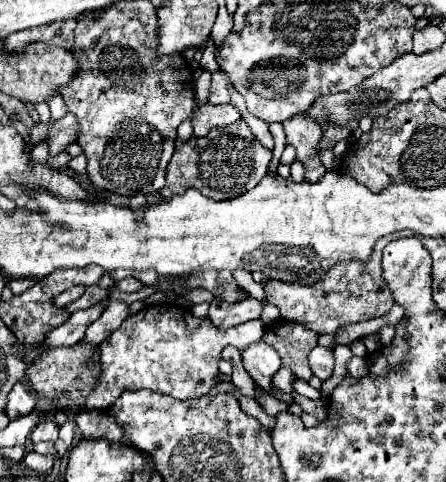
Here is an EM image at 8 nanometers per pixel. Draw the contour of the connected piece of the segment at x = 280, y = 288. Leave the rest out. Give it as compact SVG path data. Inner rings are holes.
M401 230L377 240L373 254L369 260L349 260L331 266L315 284L285 284L281 280L267 280L265 284L265 300L275 304L281 312L281 318L287 322L299 322L317 334L333 334L339 326L363 322L369 318L377 318L389 312L393 306L393 296L389 288L385 288L385 280L381 278L381 252L387 242L397 240L401 236L413 236L409 230Z

